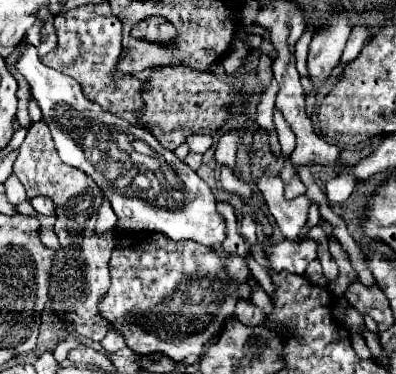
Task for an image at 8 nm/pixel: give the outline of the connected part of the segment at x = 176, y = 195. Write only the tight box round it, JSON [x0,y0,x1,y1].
[16,41,226,247]

